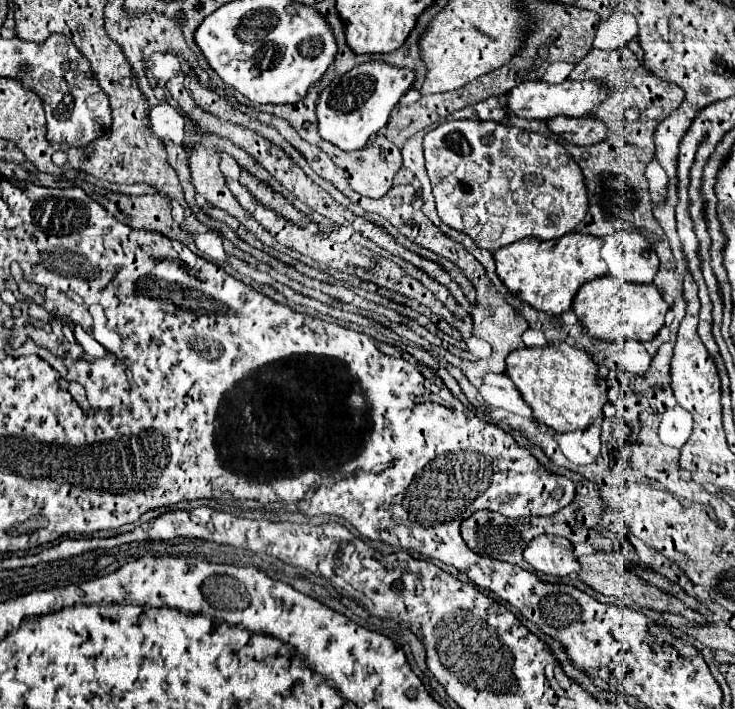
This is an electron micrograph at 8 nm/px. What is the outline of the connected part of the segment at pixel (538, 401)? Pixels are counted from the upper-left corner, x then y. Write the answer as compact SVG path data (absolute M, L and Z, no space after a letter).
M549 343L543 347L521 347L509 353L507 357L507 375L513 379L515 387L523 395L525 403L533 409L533 417L551 427L557 433L567 433L575 429L587 429L595 421L603 417L601 409L607 403L607 381L597 375L599 365L587 355L587 351L579 347L571 347L567 343Z

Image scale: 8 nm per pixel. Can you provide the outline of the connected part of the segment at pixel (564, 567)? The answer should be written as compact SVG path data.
M539 535L523 551L525 561L531 563L539 573L565 577L579 571L579 563L573 557L573 545L565 537Z

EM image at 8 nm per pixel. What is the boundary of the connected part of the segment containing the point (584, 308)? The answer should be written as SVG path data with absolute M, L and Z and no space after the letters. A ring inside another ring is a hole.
M605 275L587 281L575 295L571 309L577 313L579 321L591 337L605 341L651 341L663 327L669 305L653 283L627 283L623 279L613 279L611 275Z

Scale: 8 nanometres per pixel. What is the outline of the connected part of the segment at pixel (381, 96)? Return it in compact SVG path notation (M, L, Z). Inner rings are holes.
M367 61L353 67L349 73L341 75L321 91L321 99L317 103L321 137L343 151L357 151L365 147L369 137L387 125L389 113L411 89L413 81L413 69L393 67L383 61Z

